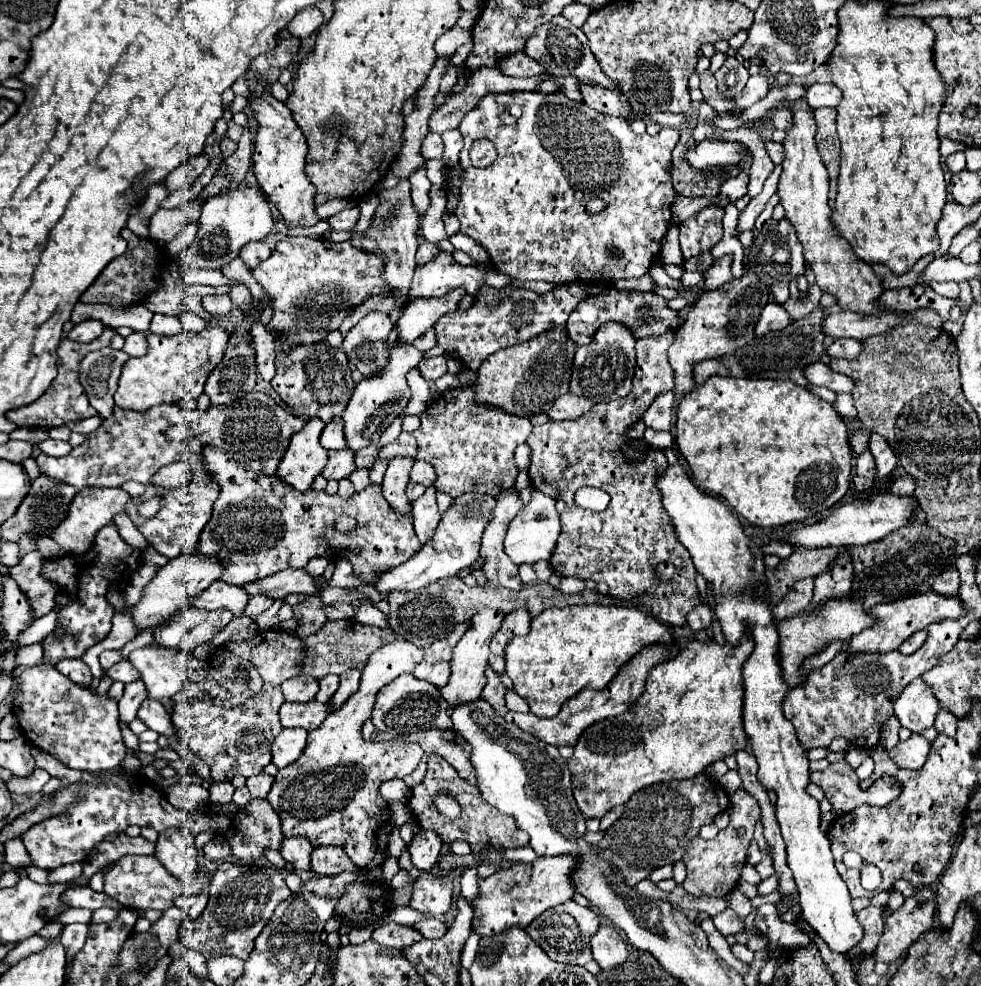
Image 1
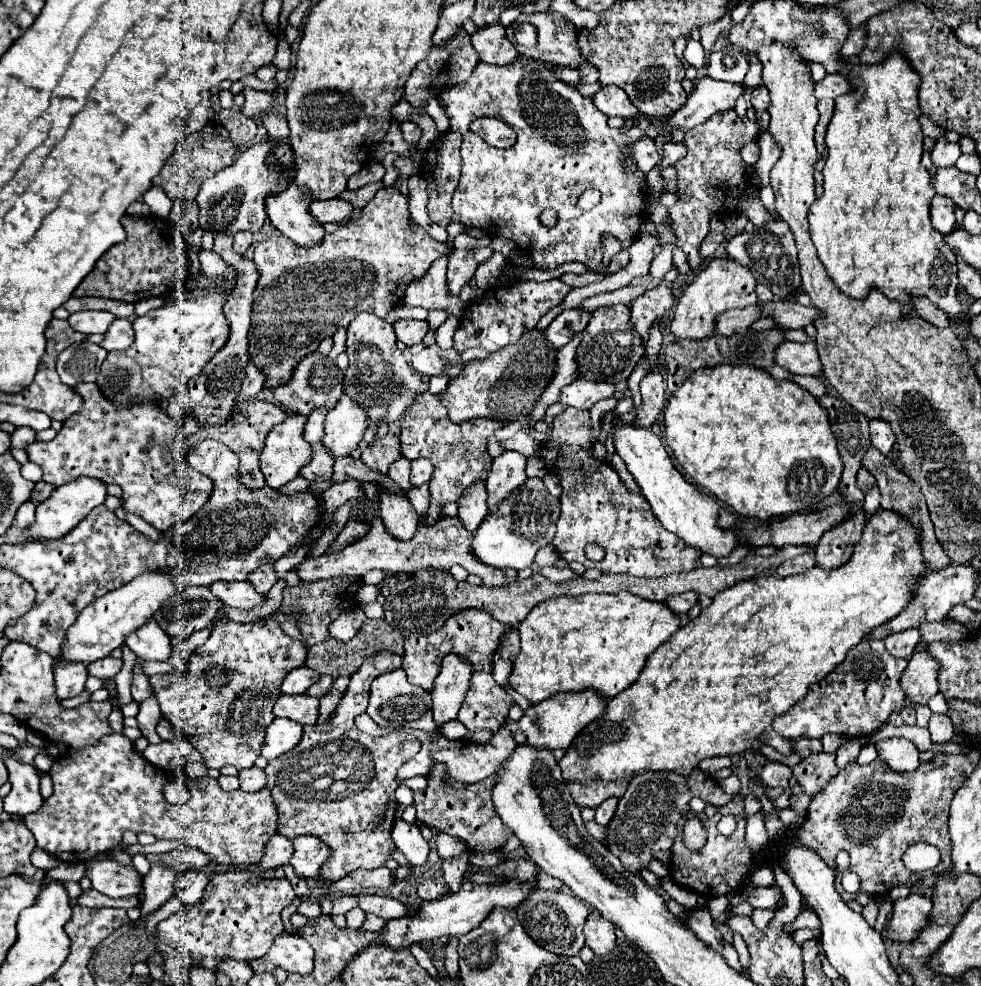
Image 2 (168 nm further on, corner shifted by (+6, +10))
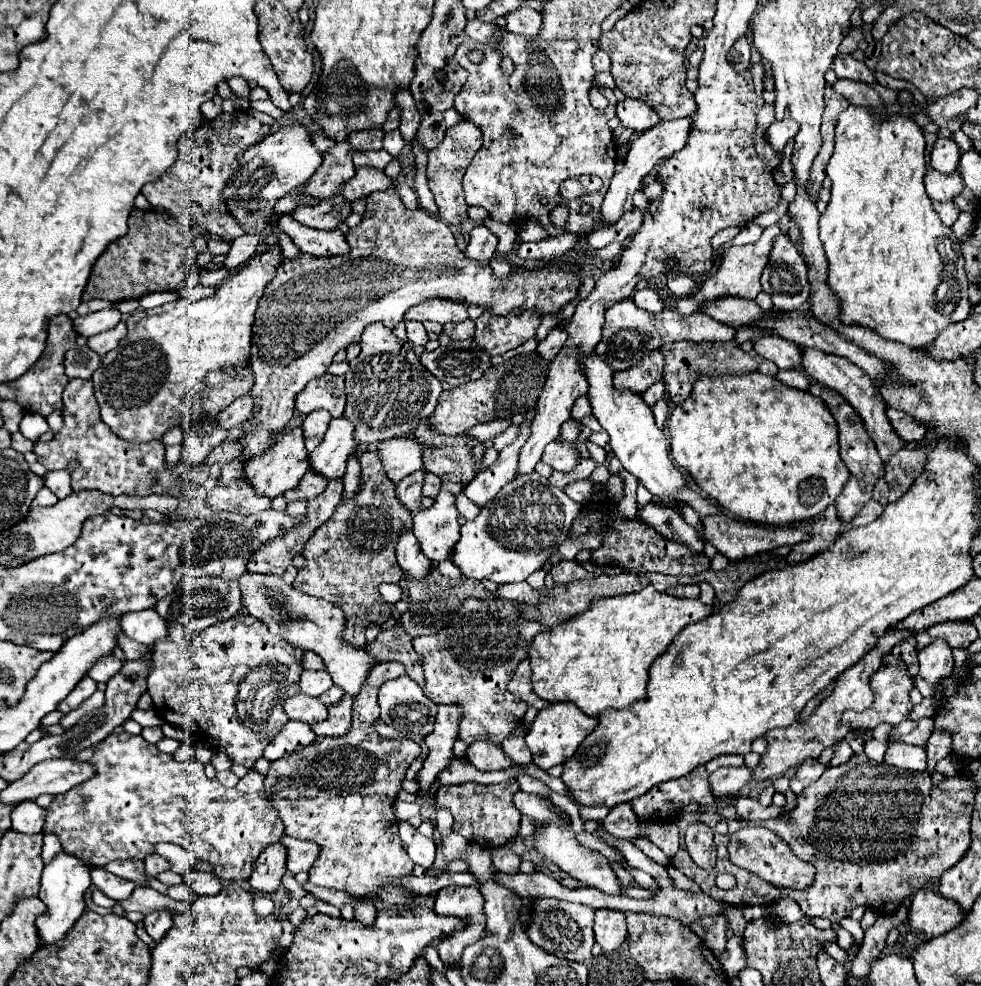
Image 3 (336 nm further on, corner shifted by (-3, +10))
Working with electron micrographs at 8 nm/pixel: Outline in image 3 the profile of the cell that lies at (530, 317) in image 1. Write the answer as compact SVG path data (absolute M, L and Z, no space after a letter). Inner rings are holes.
M484 312L476 320L474 340L478 346L486 348L490 356L496 356L530 340L538 326L540 320L538 316L534 316L534 312L512 312L502 320L494 320L494 316Z

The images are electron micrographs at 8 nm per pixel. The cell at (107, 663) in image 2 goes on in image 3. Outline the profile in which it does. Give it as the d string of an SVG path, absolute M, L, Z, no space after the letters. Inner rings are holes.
M112 654L102 656L100 660L96 660L96 664L88 670L86 676L90 676L94 682L108 682L118 670L120 670L122 662L118 658L114 658Z

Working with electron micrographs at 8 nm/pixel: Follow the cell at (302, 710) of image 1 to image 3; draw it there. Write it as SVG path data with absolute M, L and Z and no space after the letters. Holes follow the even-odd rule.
M306 694L290 696L284 702L284 710L290 720L298 720L298 722L304 722L310 726L326 720L326 716L328 716L328 708L318 698L310 698Z

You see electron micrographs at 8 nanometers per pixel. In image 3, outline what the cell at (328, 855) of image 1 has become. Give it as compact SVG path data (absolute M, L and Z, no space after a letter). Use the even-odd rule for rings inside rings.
M284 834L280 838L280 844L286 848L286 870L292 874L308 872L314 860L318 858L318 844L314 842L296 840Z

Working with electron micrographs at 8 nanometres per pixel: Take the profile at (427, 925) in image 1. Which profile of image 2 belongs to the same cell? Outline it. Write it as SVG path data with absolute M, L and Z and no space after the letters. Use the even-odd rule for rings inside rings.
M359 896L359 908L385 920L407 916L407 906L391 896Z

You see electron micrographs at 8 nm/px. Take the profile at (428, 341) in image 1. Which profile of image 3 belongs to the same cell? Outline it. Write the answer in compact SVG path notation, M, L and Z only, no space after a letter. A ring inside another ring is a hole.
M408 322L406 324L406 338L416 344L416 346L424 346L428 342L428 336L426 336L426 330L422 324L418 322Z

